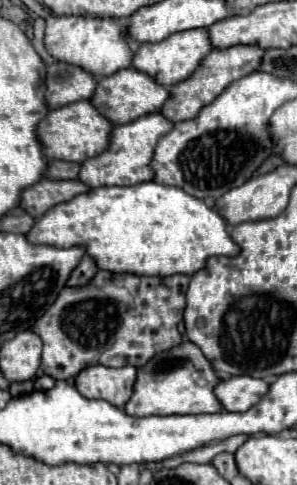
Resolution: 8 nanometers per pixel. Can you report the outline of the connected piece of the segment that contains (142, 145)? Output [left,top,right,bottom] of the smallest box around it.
[79,112,173,188]

